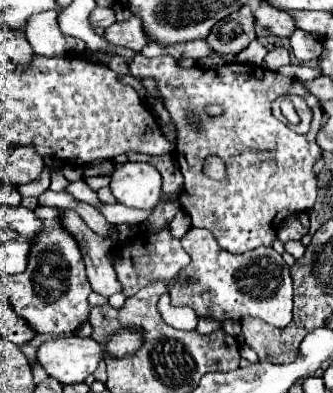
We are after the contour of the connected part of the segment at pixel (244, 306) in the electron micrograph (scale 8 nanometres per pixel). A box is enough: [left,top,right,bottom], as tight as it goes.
[168,227,292,327]

